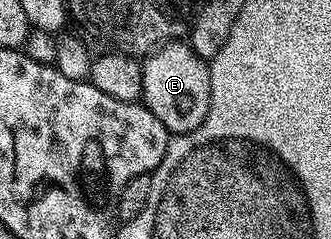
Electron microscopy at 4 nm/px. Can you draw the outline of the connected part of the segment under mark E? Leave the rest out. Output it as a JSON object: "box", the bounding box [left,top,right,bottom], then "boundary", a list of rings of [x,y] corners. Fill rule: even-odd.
{"box":[143,42,211,134],"boundary":[[[165,42],[144,57],[143,90],[145,107],[163,122],[170,134],[193,132],[204,122],[211,106],[211,78],[206,60],[185,42]]]}

